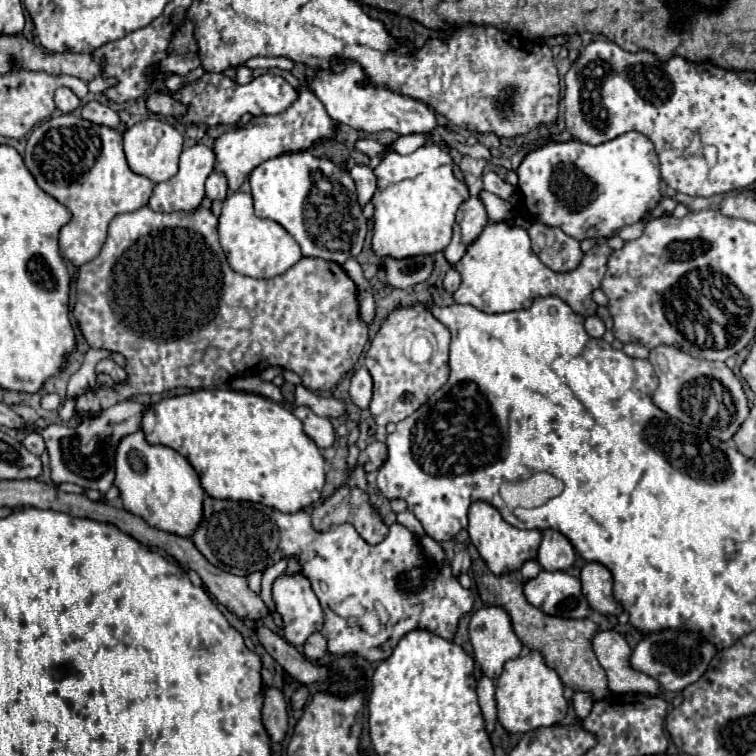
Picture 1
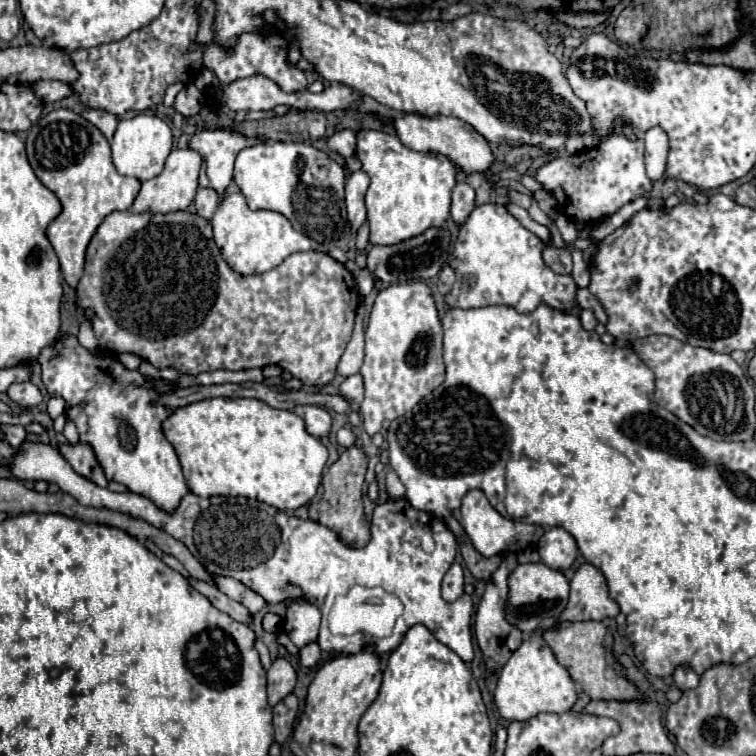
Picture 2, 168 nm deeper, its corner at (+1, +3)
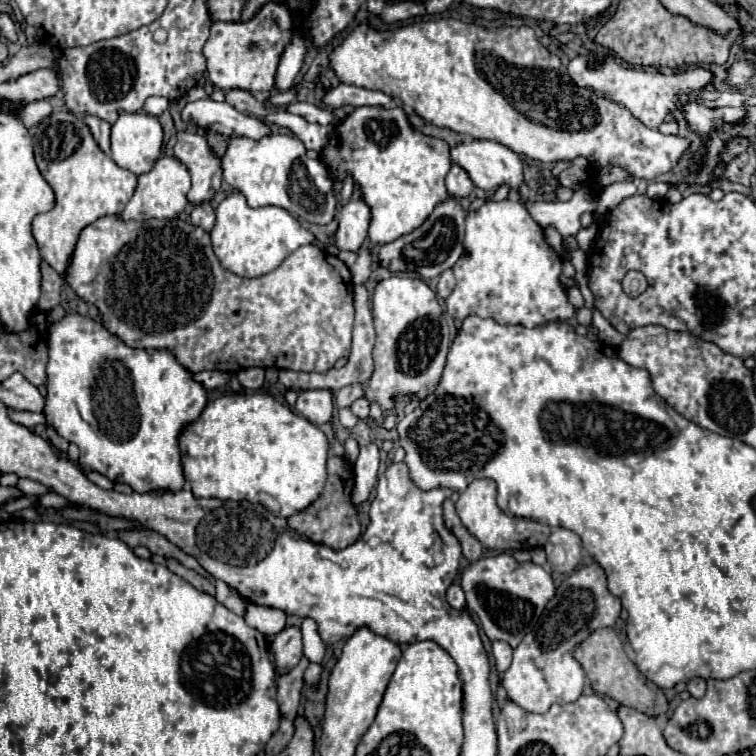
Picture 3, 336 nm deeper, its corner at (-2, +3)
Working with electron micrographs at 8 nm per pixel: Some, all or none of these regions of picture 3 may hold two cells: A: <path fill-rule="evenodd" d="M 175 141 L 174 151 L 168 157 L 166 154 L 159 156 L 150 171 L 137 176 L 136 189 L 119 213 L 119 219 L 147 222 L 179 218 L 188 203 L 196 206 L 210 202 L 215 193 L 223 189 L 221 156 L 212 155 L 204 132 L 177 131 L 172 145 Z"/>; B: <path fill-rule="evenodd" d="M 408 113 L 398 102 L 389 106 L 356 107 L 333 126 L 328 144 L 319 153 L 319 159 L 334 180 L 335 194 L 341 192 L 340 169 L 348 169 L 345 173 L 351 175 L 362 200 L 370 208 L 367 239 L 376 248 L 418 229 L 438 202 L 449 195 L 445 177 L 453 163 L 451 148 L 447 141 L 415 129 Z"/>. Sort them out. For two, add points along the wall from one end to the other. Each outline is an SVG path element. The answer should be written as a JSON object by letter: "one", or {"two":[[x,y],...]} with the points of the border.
{"A":{"two":[[170,154],[189,173],[190,187],[185,194],[185,198],[189,202]]},"B":"one"}

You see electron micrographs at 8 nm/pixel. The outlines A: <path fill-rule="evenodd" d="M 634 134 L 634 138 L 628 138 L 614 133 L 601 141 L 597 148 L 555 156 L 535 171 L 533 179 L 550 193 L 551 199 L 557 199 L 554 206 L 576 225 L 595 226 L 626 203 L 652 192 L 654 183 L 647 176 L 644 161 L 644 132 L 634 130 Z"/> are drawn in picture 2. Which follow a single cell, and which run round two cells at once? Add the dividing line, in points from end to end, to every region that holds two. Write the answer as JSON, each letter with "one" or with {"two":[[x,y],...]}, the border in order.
{"A":"one"}

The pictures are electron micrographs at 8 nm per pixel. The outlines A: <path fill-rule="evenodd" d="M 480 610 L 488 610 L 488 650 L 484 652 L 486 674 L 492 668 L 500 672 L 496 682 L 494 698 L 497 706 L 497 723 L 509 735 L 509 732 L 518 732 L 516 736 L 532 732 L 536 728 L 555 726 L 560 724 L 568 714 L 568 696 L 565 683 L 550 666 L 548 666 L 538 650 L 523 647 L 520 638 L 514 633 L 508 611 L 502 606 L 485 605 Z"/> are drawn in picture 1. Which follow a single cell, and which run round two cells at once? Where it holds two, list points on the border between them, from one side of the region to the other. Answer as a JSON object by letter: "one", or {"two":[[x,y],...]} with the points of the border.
{"A":{"two":[[524,648],[519,655],[509,659],[503,665],[501,674]]}}

